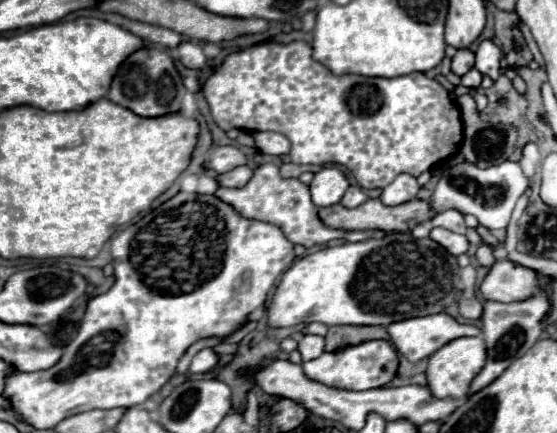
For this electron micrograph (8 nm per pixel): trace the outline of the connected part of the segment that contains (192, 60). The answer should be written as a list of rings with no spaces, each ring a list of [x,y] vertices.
[[[183,40],[177,48],[175,48],[175,56],[179,58],[179,62],[187,68],[203,68],[207,66],[207,58],[203,54],[203,48],[199,42],[193,40]]]

